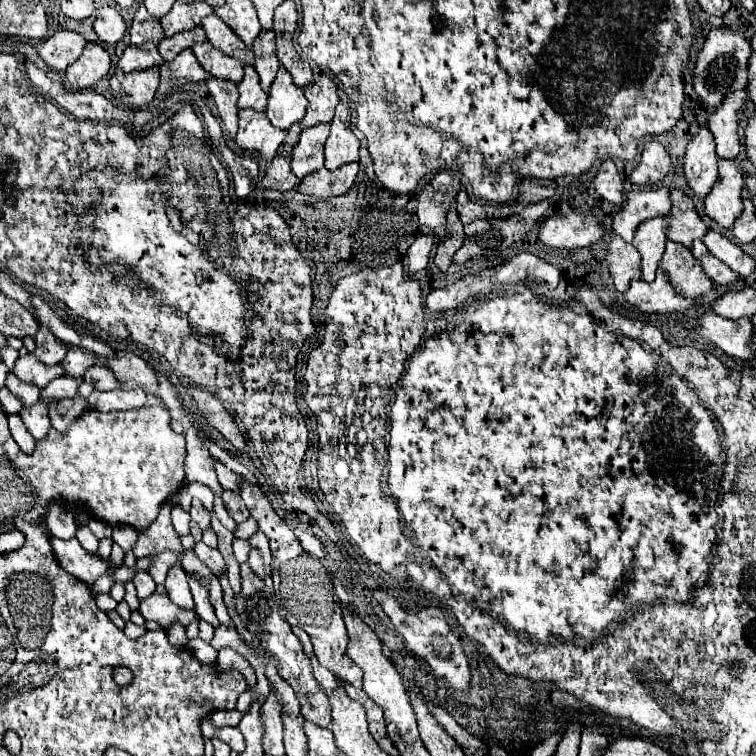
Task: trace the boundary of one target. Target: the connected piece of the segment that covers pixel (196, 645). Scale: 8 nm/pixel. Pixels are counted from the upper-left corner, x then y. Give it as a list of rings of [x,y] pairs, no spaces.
[[[201,638],[191,640],[187,646],[195,652],[197,658],[201,658],[201,662],[215,662],[215,660],[217,660],[217,650],[215,650],[211,644],[203,642]]]

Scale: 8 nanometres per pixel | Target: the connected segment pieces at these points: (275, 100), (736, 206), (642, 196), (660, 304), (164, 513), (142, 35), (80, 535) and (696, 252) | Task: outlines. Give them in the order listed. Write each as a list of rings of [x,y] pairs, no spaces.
[[[281,66],[269,90],[267,116],[271,124],[287,130],[291,124],[303,120],[305,110],[307,110],[307,98],[303,88],[299,88],[289,76],[287,68]]]
[[[729,158],[719,160],[719,178],[705,196],[705,214],[719,226],[731,228],[743,210],[741,202],[743,176]]]
[[[669,188],[633,190],[627,194],[621,212],[613,216],[613,230],[625,242],[631,242],[641,222],[663,216],[663,214],[667,216],[669,212],[671,212]]]
[[[657,270],[657,278],[651,284],[645,280],[633,282],[633,286],[625,292],[625,298],[647,314],[685,312],[695,306],[693,298],[681,296],[677,294],[677,290],[673,290],[669,274],[663,270]]]
[[[169,500],[167,504],[163,504],[159,512],[159,522],[153,522],[147,530],[143,530],[143,540],[137,540],[137,544],[133,546],[133,552],[137,558],[159,554],[163,550],[175,550],[181,554],[183,546],[179,542],[179,534],[171,526],[171,506],[173,504],[175,500]]]
[[[141,4],[137,8],[133,24],[131,24],[131,44],[143,44],[145,40],[161,42],[163,38],[165,38],[165,34],[159,24],[159,18],[153,18]]]
[[[78,527],[76,538],[85,550],[91,553],[96,553],[99,545],[99,539],[87,527]]]
[[[697,240],[693,242],[693,256],[697,258],[697,262],[701,264],[701,268],[705,270],[705,274],[715,282],[715,284],[725,284],[725,286],[731,286],[731,284],[739,284],[743,282],[741,276],[737,276],[733,270],[729,270],[729,266],[725,266],[721,260],[717,260],[713,254],[709,254],[707,246]]]

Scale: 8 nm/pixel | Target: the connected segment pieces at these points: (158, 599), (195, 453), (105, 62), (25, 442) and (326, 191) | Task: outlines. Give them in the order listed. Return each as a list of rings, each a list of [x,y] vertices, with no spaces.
[[[153,592],[149,598],[145,598],[139,606],[139,612],[143,614],[145,620],[153,620],[153,622],[159,622],[163,628],[171,628],[175,622],[175,616],[177,616],[177,608],[165,594],[159,594],[159,592]]]
[[[187,426],[185,430],[185,438],[187,438],[187,458],[185,458],[185,478],[187,480],[197,480],[203,482],[205,486],[209,486],[217,496],[221,496],[221,486],[217,482],[215,470],[213,470],[213,458],[211,454],[205,450],[203,442],[197,438],[197,428],[195,426]]]
[[[87,42],[81,58],[65,72],[67,80],[75,88],[91,88],[97,80],[101,80],[111,68],[109,50],[103,44]]]
[[[15,414],[15,416],[7,416],[7,418],[9,418],[9,430],[11,430],[13,440],[19,444],[19,448],[21,448],[25,454],[31,454],[31,452],[35,450],[35,440],[33,440],[33,436],[25,430],[21,418],[17,418],[17,414]]]
[[[357,162],[345,164],[333,172],[327,168],[321,168],[317,172],[311,172],[309,176],[305,176],[299,182],[297,190],[303,194],[317,196],[321,200],[327,200],[331,196],[341,196],[353,186],[355,176],[357,176],[357,168],[359,168]]]

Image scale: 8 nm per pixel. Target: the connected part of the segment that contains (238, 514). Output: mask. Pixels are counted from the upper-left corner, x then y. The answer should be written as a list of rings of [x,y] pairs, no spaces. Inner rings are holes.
[[[223,492],[223,504],[229,515],[235,522],[243,522],[249,518],[249,512],[245,510],[245,504],[241,502],[241,496],[235,492]]]

